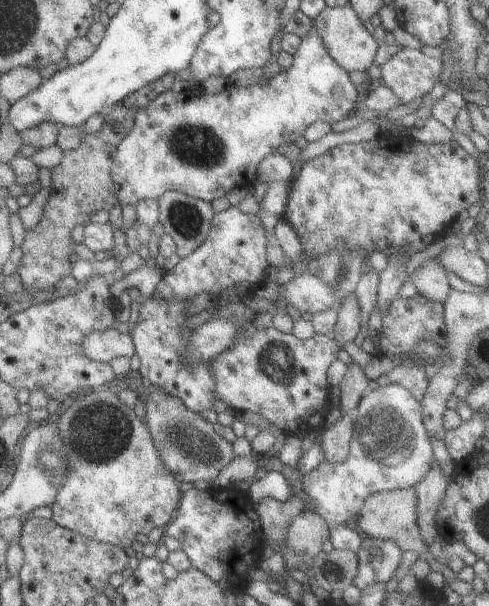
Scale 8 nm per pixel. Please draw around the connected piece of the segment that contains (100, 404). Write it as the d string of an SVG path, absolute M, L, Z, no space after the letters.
M93 389L92 392L79 393L73 396L72 404L56 418L56 428L58 428L57 436L64 444L64 456L61 460L60 473L60 486L57 488L57 493L54 498L54 502L49 506L51 508L52 519L58 526L71 531L77 532L86 538L92 539L93 541L110 543L115 547L121 549L130 546L134 536L136 534L147 535L150 530L154 527L163 528L163 526L170 522L170 519L174 516L175 510L180 500L183 486L174 480L174 477L163 467L159 454L153 445L150 433L148 429L144 427L144 424L134 414L134 411L130 407L127 407L117 395L108 391L107 389Z

